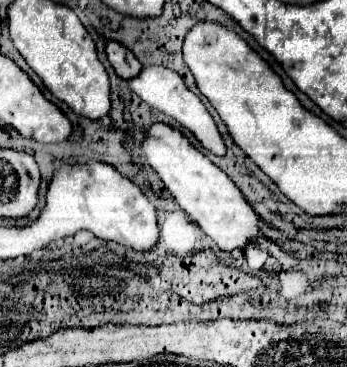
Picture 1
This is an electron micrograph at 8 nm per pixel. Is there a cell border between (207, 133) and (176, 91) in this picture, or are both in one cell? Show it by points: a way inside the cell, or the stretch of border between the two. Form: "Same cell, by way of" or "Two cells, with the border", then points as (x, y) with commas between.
Same cell, by way of (192, 111)

